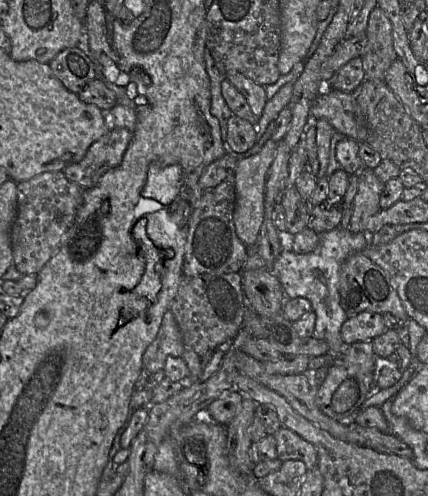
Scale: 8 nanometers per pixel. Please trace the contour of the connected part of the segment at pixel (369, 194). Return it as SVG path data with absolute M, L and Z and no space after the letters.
M366 167L358 172L357 183L358 189L348 229L353 233L366 233L369 222L381 210L380 195L385 183L376 177L373 169Z

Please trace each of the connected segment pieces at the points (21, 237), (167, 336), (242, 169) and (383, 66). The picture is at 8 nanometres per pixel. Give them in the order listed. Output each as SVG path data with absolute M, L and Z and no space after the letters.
M63 171L44 172L29 180L17 183L17 215L11 227L13 265L25 274L38 274L57 252L63 236L72 226L84 189L69 181Z
M169 309L163 316L155 340L146 348L142 356L142 366L151 373L163 370L168 356L181 357L184 350L180 329Z
M269 139L261 150L250 157L241 158L234 172L235 208L233 222L237 237L247 247L256 245L264 219L265 186L268 170L273 162L277 143Z
M378 6L370 12L366 38L367 43L360 56L363 61L364 80L384 81L387 69L398 56L393 47L392 24Z

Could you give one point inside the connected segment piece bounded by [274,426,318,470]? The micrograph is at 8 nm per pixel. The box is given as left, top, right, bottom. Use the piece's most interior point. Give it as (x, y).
(290, 445)

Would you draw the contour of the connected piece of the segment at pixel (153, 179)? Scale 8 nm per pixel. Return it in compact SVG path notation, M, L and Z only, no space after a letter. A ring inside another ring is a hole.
M153 163L149 166L141 196L154 199L164 207L168 207L180 194L182 185L182 170L178 164Z

